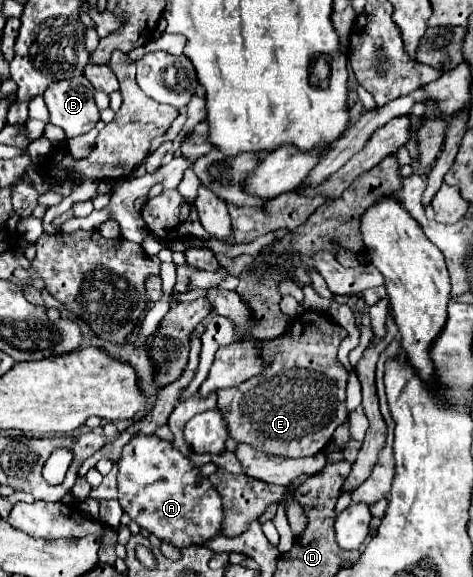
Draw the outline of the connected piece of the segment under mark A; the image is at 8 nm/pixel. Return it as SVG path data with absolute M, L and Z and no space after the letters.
M136 434L124 448L118 466L118 502L142 530L176 546L206 546L222 534L222 498L188 456L156 434Z

